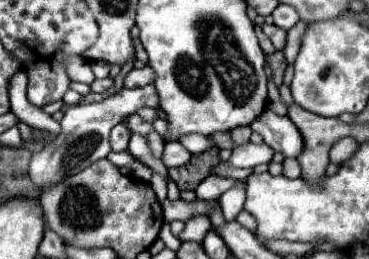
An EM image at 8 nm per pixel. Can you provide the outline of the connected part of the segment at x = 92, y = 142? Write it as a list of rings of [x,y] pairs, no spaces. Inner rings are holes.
[[[146,85],[142,89],[122,89],[98,103],[68,107],[64,111],[64,119],[60,121],[62,133],[56,137],[54,143],[46,145],[40,153],[32,155],[30,161],[32,181],[42,189],[44,185],[60,183],[60,179],[66,179],[66,175],[74,175],[76,171],[86,169],[94,161],[104,159],[110,153],[110,145],[108,145],[110,129],[142,107],[154,107],[154,109],[158,107],[158,95],[154,85]]]

